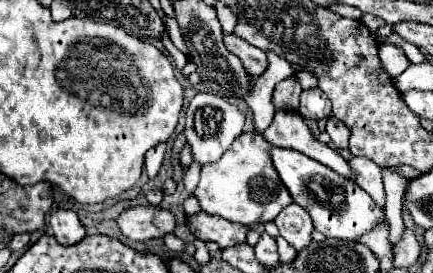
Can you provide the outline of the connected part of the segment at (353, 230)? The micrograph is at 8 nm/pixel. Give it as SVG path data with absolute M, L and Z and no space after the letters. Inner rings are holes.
M271 147L269 157L283 185L291 193L293 201L307 209L315 229L321 231L323 235L357 241L363 233L367 233L379 221L383 221L383 211L377 209L377 205L373 205L373 199L359 185L345 181L345 177L337 175L333 169L321 165L319 161L283 147Z

